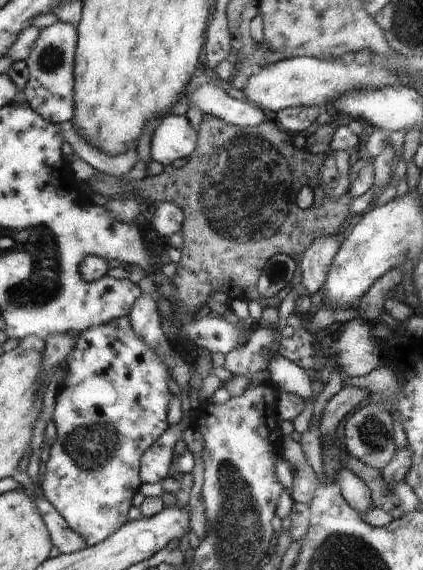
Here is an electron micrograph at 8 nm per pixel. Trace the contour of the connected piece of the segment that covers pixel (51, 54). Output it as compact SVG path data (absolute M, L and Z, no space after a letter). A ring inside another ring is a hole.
M58 20L54 25L43 29L33 54L26 60L29 78L22 90L27 96L26 100L33 104L33 108L37 108L37 112L40 112L45 120L60 125L75 119L76 115L76 56L79 39L77 25ZM41 86L49 92L37 92Z

